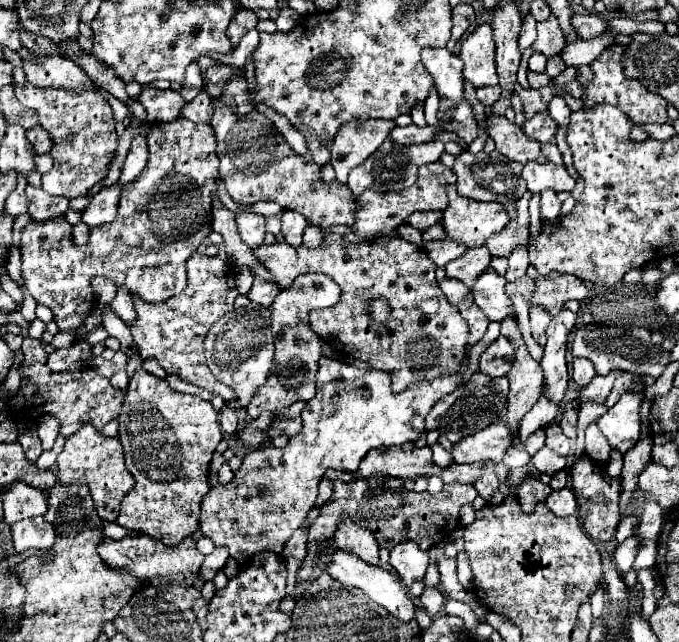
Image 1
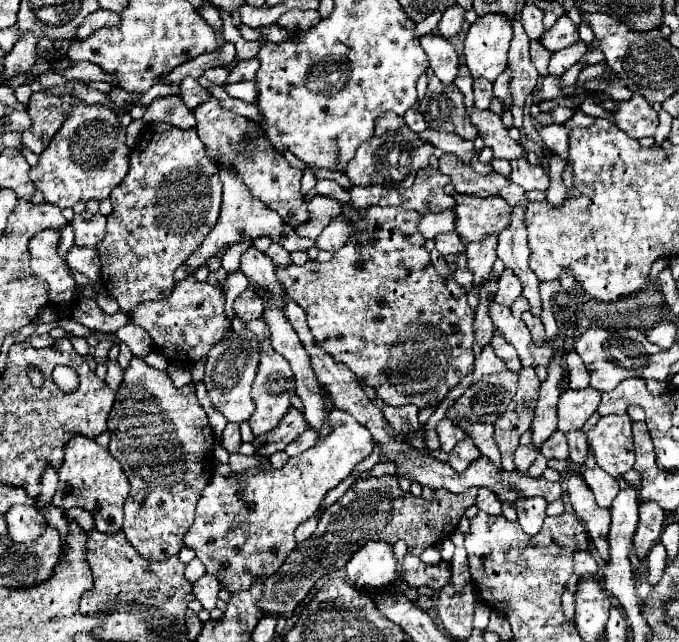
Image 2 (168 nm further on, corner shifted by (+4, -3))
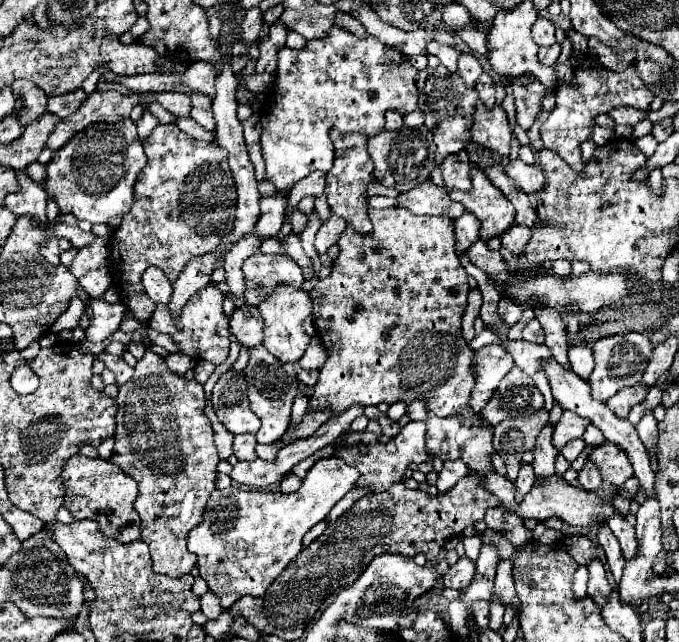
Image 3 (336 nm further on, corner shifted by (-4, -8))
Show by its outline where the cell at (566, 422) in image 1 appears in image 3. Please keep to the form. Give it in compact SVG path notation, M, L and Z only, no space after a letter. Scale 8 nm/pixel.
M589 460L585 462L585 466L583 466L583 470L579 472L579 486L583 488L583 490L589 490L589 492L593 492L593 490L599 490L601 488L601 484L603 484L603 480L601 480L601 476L599 476L599 470L595 468L595 464L591 464Z

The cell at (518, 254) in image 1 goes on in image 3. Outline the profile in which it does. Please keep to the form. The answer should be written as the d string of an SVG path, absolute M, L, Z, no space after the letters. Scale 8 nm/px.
M511 300L499 302L499 316L509 328L521 318L521 312L523 312L523 308L515 308L515 304L511 304Z

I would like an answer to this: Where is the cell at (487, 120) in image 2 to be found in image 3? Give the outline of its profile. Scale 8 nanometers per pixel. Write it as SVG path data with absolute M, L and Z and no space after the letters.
M481 100L475 102L471 140L483 144L485 148L507 156L511 150L511 128L507 124L505 110L501 106L485 108Z

